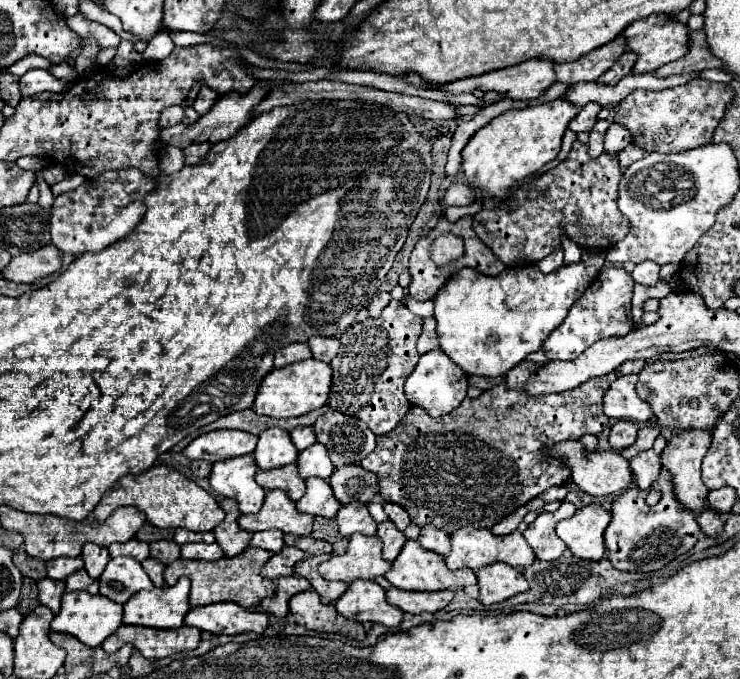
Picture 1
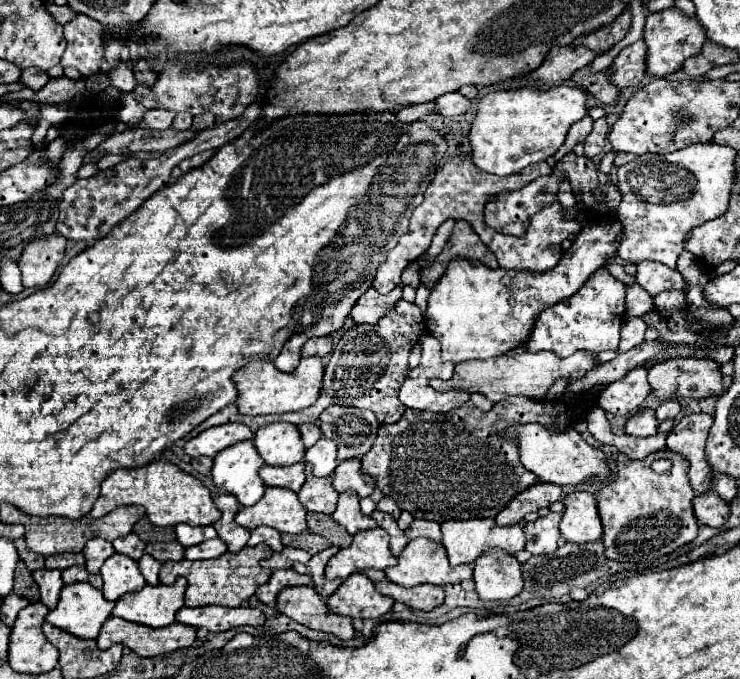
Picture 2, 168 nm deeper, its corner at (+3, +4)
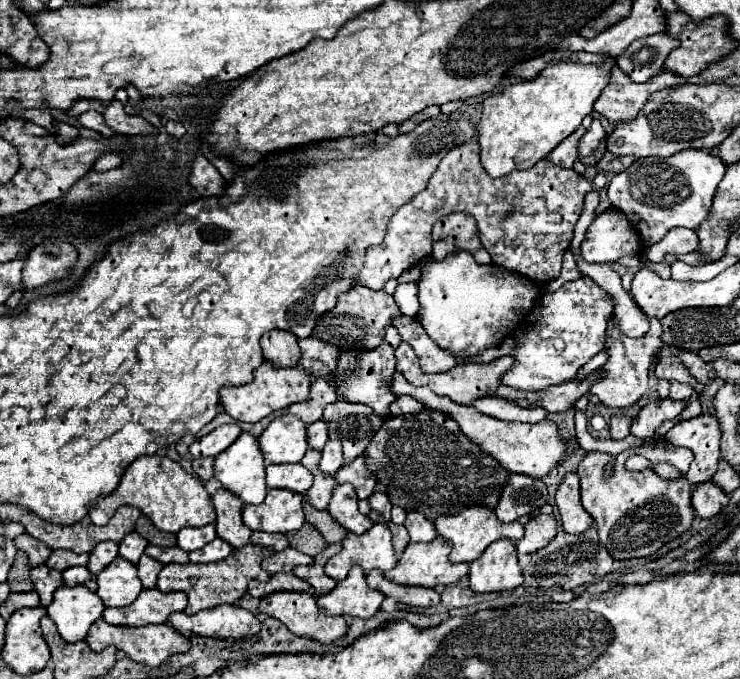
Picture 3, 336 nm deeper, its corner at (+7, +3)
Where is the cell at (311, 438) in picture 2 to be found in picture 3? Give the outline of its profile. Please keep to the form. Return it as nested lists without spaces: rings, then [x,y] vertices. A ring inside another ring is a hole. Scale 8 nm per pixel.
[[[315,421],[313,425],[307,427],[307,433],[309,433],[309,447],[311,449],[323,449],[325,443],[329,441],[327,423],[325,421]]]

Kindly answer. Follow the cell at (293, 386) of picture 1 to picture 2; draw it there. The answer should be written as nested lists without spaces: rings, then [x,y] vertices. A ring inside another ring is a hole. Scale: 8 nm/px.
[[[317,356],[301,358],[299,366],[293,372],[281,372],[273,366],[273,362],[255,360],[247,364],[239,374],[235,374],[235,384],[239,390],[237,406],[241,414],[257,416],[257,414],[283,414],[283,412],[297,412],[303,408],[309,408],[315,404],[315,400],[321,394],[321,382],[323,382],[323,362]]]

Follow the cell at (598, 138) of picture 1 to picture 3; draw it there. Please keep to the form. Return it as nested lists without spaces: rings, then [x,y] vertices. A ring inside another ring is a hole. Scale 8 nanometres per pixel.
[[[593,119],[591,127],[587,129],[587,133],[585,133],[585,135],[581,137],[581,141],[579,141],[579,155],[589,157],[589,155],[599,147],[599,143],[601,143],[603,137],[605,137],[605,129],[603,129],[601,121]]]

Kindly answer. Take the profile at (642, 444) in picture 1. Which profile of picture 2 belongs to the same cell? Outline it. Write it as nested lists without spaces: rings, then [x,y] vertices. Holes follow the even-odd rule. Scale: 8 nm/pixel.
[[[669,400],[669,402],[663,402],[657,410],[655,410],[655,414],[657,414],[657,422],[665,422],[665,420],[669,420],[669,418],[675,418],[677,414],[679,414],[679,402],[677,400]]]

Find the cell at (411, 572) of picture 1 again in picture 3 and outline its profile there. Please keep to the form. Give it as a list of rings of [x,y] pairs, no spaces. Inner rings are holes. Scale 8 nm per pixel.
[[[441,535],[429,543],[409,543],[405,553],[401,555],[399,563],[391,571],[387,571],[385,577],[389,581],[397,581],[403,585],[423,585],[423,587],[445,587],[449,583],[455,583],[467,575],[469,565],[467,563],[451,563],[449,561],[451,547],[453,547],[453,543]]]

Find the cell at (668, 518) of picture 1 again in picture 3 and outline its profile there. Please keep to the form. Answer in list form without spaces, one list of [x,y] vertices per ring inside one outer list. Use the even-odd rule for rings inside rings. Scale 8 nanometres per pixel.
[[[665,439],[619,453],[615,461],[615,473],[609,479],[603,479],[603,471],[605,471],[603,467],[609,463],[611,455],[589,451],[581,459],[577,469],[581,481],[581,505],[595,519],[599,539],[615,559],[633,559],[655,553],[667,541],[685,533],[695,517],[695,511],[691,507],[691,483],[685,477],[679,477],[675,481],[665,481],[651,467],[643,471],[627,471],[625,461],[631,455],[643,455],[651,463],[667,461],[673,467],[681,469],[683,473],[685,469],[689,469],[693,461],[693,453],[689,449],[675,447]]]

